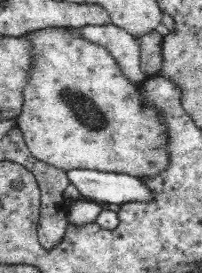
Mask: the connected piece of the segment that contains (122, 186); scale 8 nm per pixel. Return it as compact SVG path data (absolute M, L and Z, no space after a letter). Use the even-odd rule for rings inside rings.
M74 169L65 171L65 177L80 191L81 198L98 203L122 204L147 196L142 185L128 173Z

